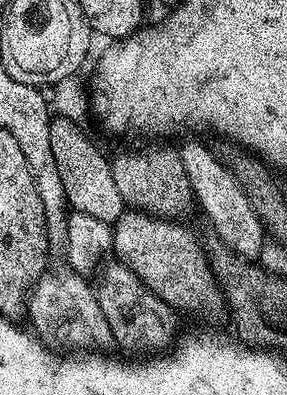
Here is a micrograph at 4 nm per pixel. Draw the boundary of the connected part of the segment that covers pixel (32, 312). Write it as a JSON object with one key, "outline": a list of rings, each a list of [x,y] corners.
{"outline":[[[74,272],[61,276],[51,275],[46,275],[35,285],[28,299],[27,316],[39,326],[38,335],[47,342],[53,336],[54,342],[65,348],[91,350],[87,352],[101,352],[99,350],[112,347],[112,331],[101,312],[94,287],[88,284],[90,281]]]}

